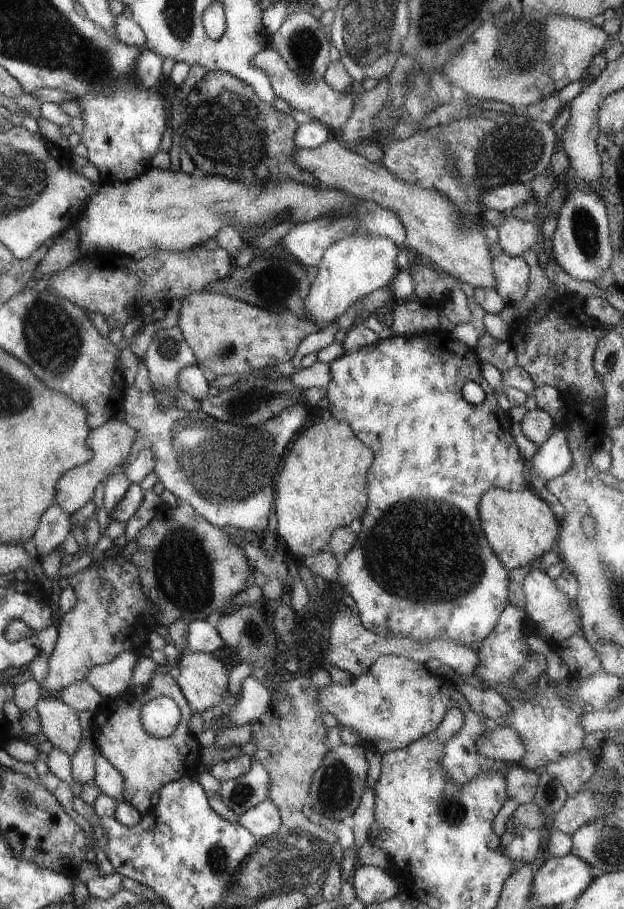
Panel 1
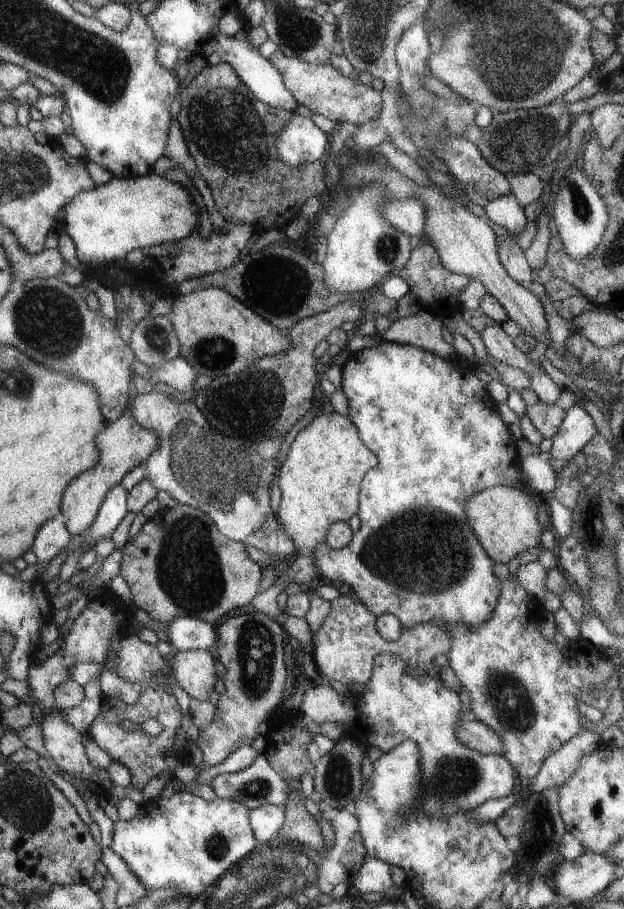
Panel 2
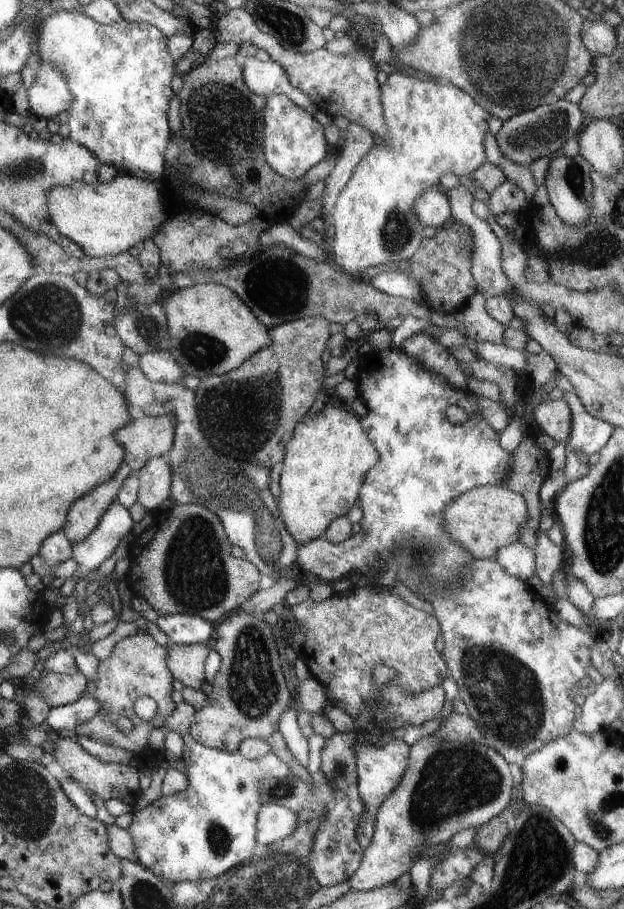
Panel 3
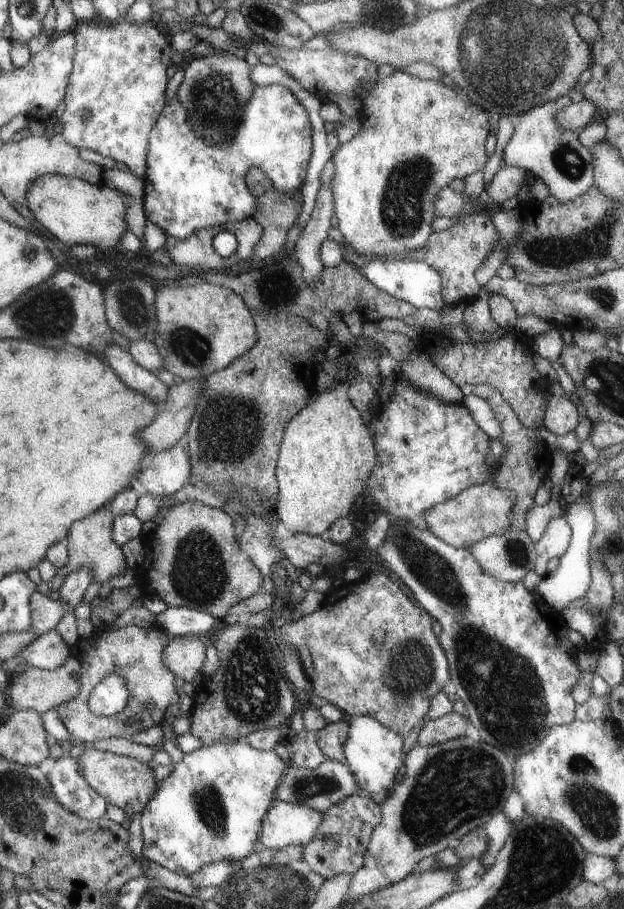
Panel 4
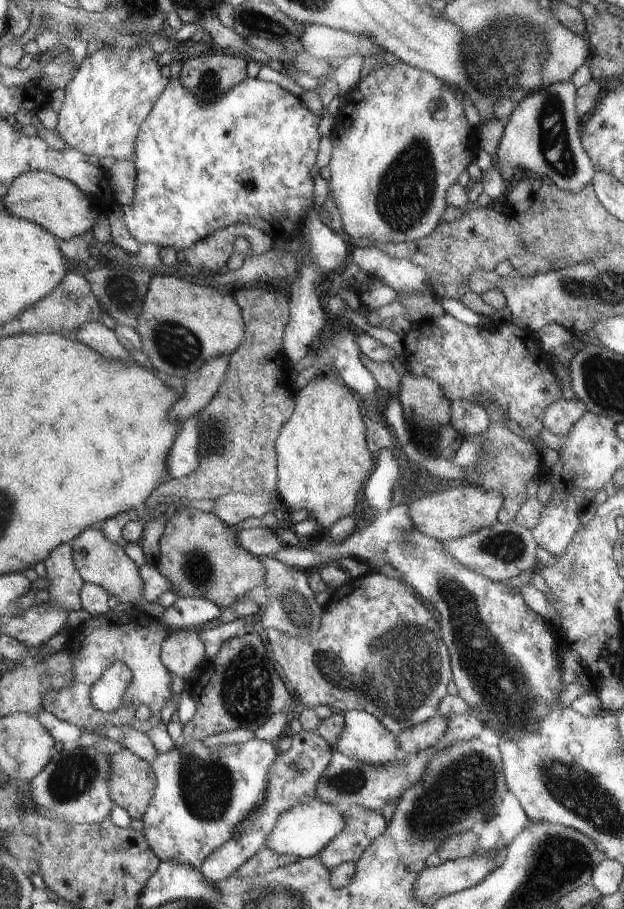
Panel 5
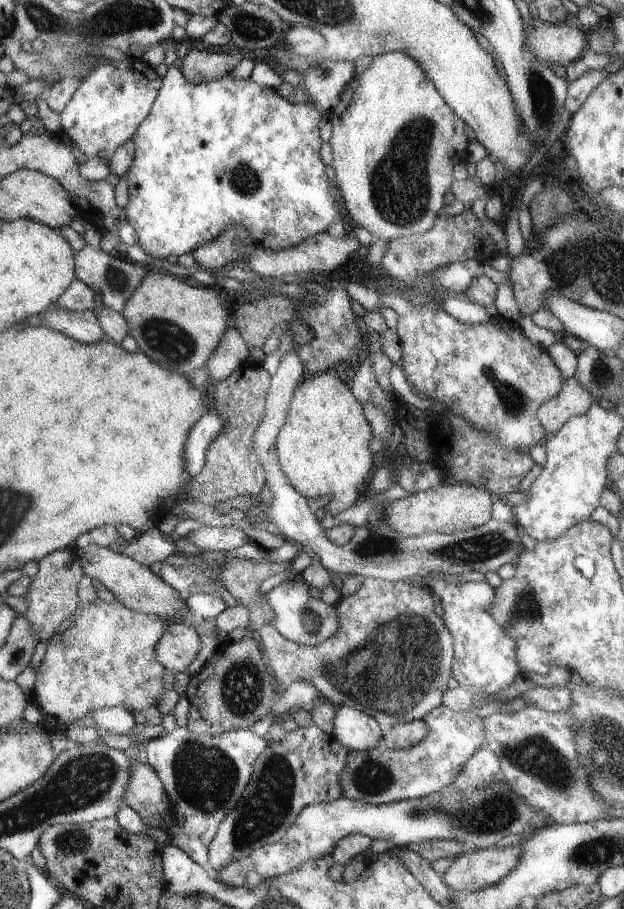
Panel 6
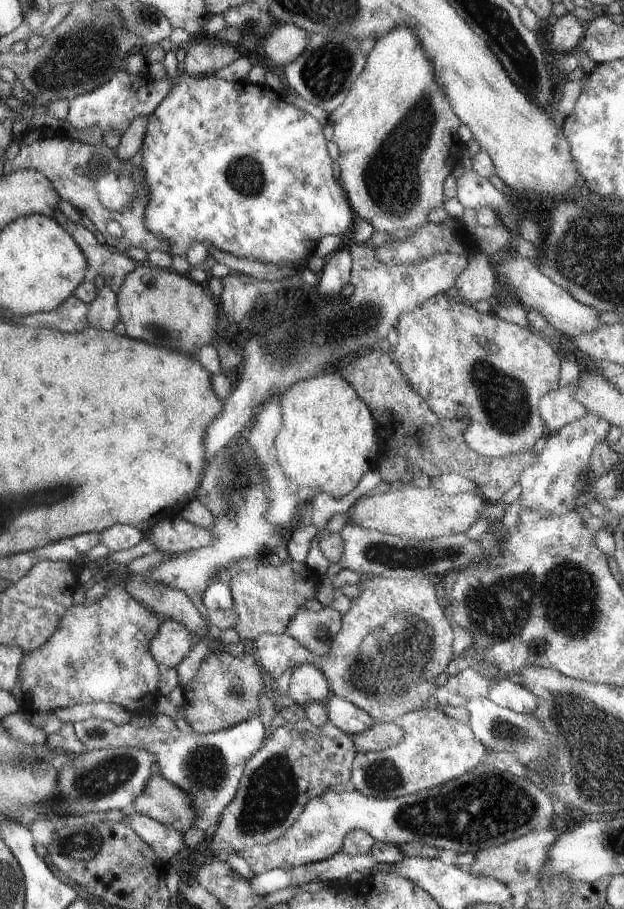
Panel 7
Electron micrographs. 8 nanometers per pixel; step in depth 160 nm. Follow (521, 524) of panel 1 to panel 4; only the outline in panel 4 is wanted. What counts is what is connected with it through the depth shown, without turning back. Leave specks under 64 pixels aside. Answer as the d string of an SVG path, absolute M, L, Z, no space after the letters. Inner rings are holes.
M490 482L472 485L444 502L423 512L427 531L452 548L467 549L473 542L487 536L503 534L510 528L509 518L515 496L509 490L499 489Z

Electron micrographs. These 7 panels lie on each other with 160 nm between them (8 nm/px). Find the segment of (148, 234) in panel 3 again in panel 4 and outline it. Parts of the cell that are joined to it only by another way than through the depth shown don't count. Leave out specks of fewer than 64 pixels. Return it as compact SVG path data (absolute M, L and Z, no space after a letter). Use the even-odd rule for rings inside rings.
M43 174L35 178L24 193L26 206L37 225L65 246L95 246L101 254L119 244L123 232L128 230L123 220L127 209L125 196L102 183L91 185L74 177Z

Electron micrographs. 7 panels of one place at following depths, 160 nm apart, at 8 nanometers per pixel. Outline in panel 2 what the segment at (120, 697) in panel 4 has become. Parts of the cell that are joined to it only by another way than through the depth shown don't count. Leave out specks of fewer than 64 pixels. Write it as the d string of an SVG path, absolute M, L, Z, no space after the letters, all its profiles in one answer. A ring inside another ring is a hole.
M87 683L83 689L84 699L77 706L60 712L79 734L83 734L91 721L99 714L104 695L97 683Z

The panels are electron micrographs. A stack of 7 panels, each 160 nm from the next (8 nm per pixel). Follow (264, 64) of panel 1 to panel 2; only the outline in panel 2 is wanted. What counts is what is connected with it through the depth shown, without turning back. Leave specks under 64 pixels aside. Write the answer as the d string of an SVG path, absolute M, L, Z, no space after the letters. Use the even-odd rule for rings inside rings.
M279 50L270 54L267 60L281 75L284 88L291 93L296 104L305 106L311 113L317 113L337 124L365 122L378 115L382 101L380 92L371 86L361 84L355 74L344 77L329 62L315 65L293 57L286 57Z

